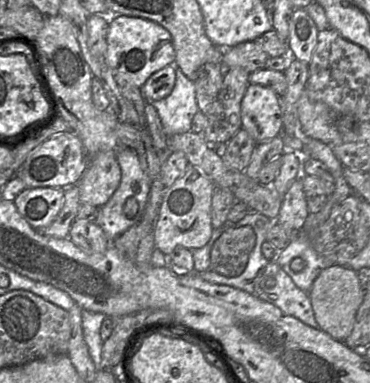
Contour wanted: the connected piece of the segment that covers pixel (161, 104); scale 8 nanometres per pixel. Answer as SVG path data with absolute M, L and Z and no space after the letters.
M179 68L175 69L175 74L176 80L172 92L161 100L148 102L156 109L167 136L191 131L192 119L199 110L193 80L187 78Z

